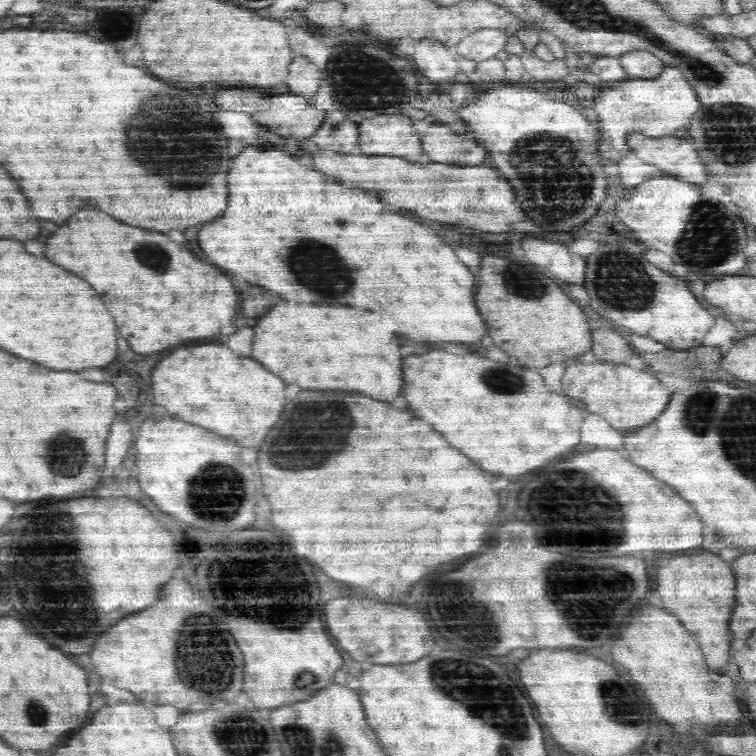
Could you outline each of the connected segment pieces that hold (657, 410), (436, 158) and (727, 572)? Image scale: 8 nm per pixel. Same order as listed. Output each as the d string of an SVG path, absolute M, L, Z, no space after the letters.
M601 362L568 363L562 384L566 397L570 396L572 400L582 402L588 413L604 418L612 428L626 434L656 422L672 398L670 390L657 377L628 366L614 366Z
M432 124L428 128L424 126L422 130L416 130L424 156L428 156L434 164L476 168L486 160L484 148L480 148L476 141L464 140L462 136L452 134L448 124Z
M714 554L682 555L682 558L674 558L670 562L660 562L658 566L662 570L658 572L657 590L664 610L668 614L674 614L682 622L682 626L692 634L696 644L702 648L710 670L716 674L726 674L728 666L732 664L730 662L730 646L732 646L734 638L730 632L730 620L732 620L734 610L736 610L736 590L734 590L736 582L734 582L732 570L726 566L726 562L722 562Z

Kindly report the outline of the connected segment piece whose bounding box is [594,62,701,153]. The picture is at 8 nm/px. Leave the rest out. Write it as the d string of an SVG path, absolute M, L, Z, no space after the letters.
M664 62L660 74L655 77L626 78L626 81L614 84L602 95L602 99L595 102L594 108L598 114L598 126L604 128L604 132L600 134L611 140L612 150L617 153L632 152L626 145L626 136L634 131L645 136L671 136L675 130L684 130L687 118L690 118L701 104L696 89L690 85L684 73L678 67Z

